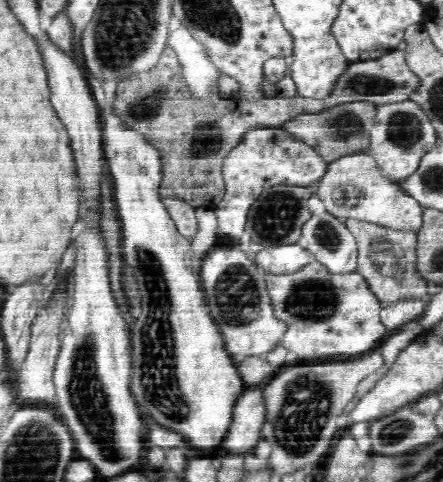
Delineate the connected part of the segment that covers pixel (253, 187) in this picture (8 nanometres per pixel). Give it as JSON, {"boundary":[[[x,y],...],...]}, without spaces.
{"boundary":[[[261,128],[248,133],[242,144],[236,146],[224,163],[225,196],[214,208],[217,217],[216,232],[226,234],[232,242],[246,242],[246,218],[251,205],[265,188],[276,184],[314,187],[324,175],[327,163],[310,146],[290,137],[281,128]]]}

